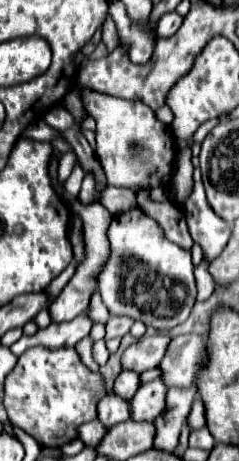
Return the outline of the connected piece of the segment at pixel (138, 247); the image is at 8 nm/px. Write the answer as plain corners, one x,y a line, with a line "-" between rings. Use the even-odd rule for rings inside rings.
132,208
128,212
114,216
110,230
108,230
108,242
110,242
110,256
100,272
100,294
102,294
106,308
110,310
110,316
128,314
134,320
142,320
144,324
156,330
172,330
174,326
182,324
190,316
192,306
196,302
196,282
194,282
194,268
192,268
190,252
172,244
164,236
164,230
158,226
158,222
146,216
140,208
-
126,254
136,256
150,270
156,270
158,274
162,272
162,292
156,292
156,300
150,308
138,308
136,304
124,304
122,300
120,286
124,280
124,272
128,268
128,264
124,262

